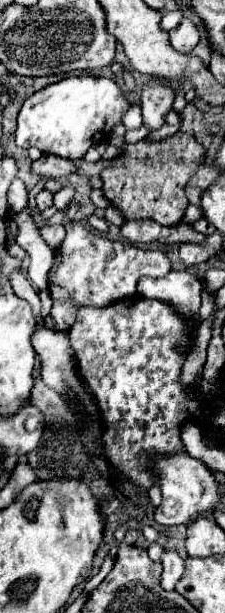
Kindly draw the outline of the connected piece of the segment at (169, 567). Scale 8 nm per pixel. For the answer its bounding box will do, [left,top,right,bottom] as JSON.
[161,550,183,590]

